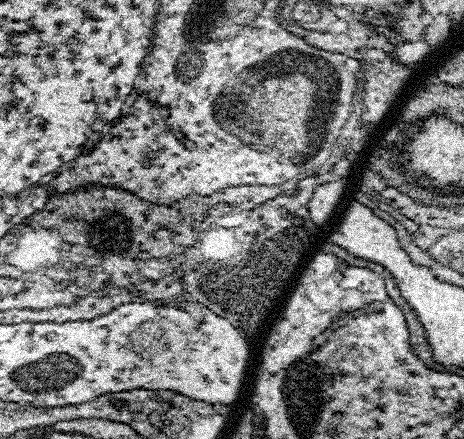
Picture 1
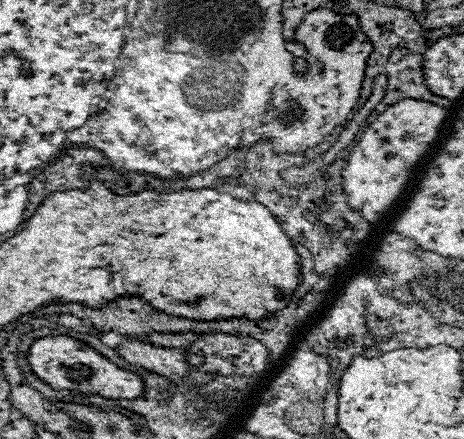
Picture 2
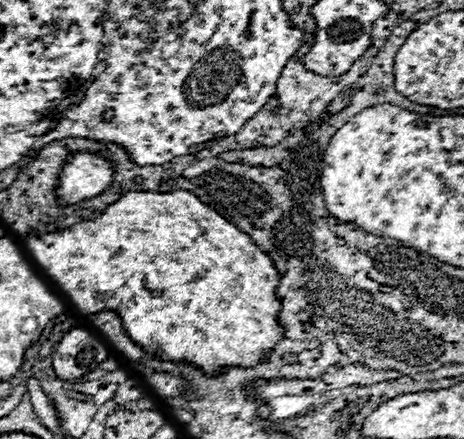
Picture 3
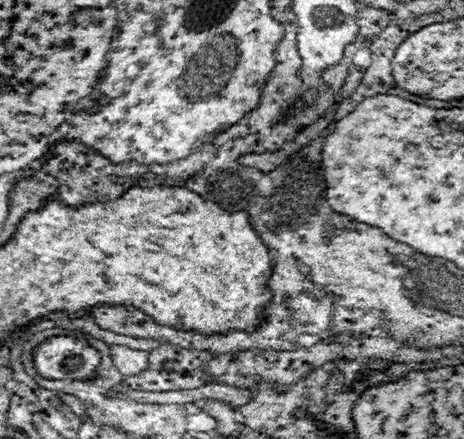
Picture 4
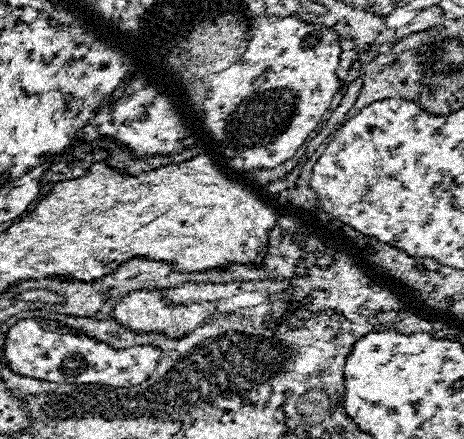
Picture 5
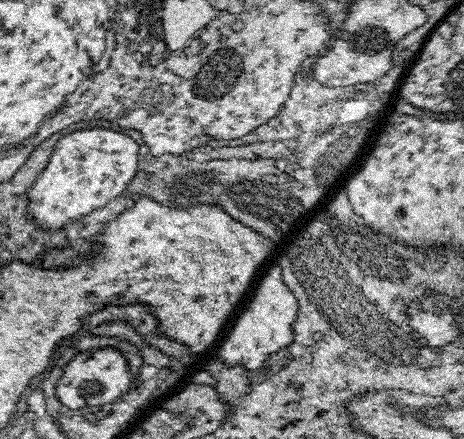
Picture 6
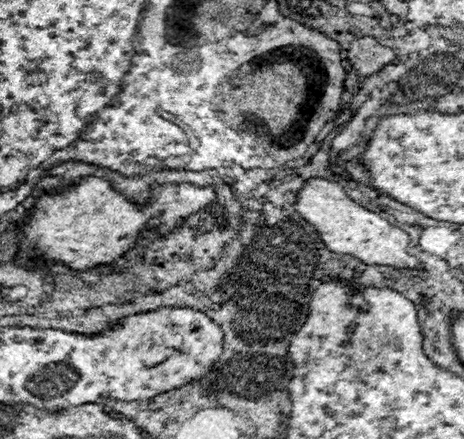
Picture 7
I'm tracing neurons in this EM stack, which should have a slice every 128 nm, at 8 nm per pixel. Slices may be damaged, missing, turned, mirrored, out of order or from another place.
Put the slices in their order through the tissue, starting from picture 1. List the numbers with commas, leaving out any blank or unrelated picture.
1, 7, 5, 2, 4, 3, 6

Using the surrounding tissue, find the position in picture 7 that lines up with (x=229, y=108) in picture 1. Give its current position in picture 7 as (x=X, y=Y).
(x=221, y=98)

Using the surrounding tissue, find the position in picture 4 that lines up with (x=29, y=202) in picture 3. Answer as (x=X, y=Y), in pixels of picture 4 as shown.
(x=39, y=195)

